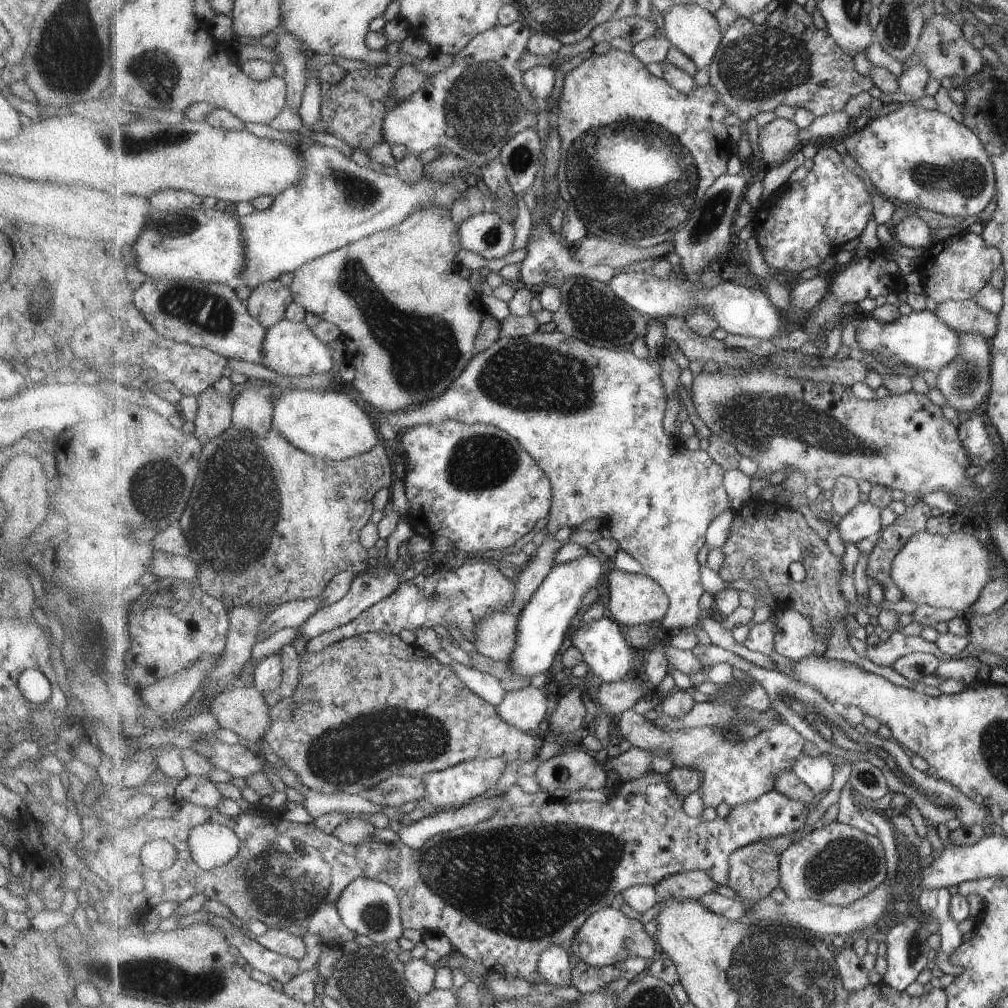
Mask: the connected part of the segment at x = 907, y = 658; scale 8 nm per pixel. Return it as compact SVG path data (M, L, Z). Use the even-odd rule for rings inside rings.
M911 652L911 654L899 657L891 667L908 680L921 681L925 676L934 675L942 661L935 654Z

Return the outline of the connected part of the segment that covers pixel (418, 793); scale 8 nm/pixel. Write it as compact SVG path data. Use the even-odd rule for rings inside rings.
M395 775L373 786L369 792L365 793L365 797L375 804L383 805L390 811L395 806L407 804L413 800L422 804L425 792L427 788L425 788L424 777Z

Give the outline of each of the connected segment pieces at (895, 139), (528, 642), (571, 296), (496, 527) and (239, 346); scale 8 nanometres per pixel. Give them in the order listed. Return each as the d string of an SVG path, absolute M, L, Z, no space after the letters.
M925 102L903 104L895 112L871 117L864 128L845 134L841 139L847 153L867 173L870 183L879 194L899 200L903 206L918 206L948 216L977 216L996 198L997 178L992 157L981 137L966 124L928 106Z
M589 554L575 562L565 562L565 564L553 567L551 574L545 578L543 586L535 592L531 602L519 615L517 648L513 652L513 658L509 662L505 662L505 664L513 666L513 672L517 676L531 680L534 676L545 674L553 666L553 662L567 638L571 622L583 606L581 600L585 598L585 594L591 588L595 588L601 582L603 572L605 572L605 562L595 554Z
M571 276L571 278L560 284L560 288L563 296L563 304L557 312L553 313L553 320L557 330L565 333L565 336L579 338L579 340L583 340L583 342L592 344L597 348L618 351L625 350L625 352L631 352L631 342L633 340L639 338L644 340L645 333L647 332L647 316L639 312L636 308L628 306L621 298L617 298L610 284L605 284L590 277Z
M447 420L445 424L423 424L423 426L415 426L411 430L407 430L401 438L402 446L404 447L404 473L403 477L404 488L406 498L409 502L408 513L403 518L410 525L411 529L420 537L428 538L431 542L434 542L435 537L449 538L454 545L455 552L465 554L469 553L480 553L486 551L505 550L509 546L513 546L515 542L521 540L523 536L529 534L537 522L545 516L549 516L552 510L552 493L553 488L549 476L539 468L537 460L533 458L530 452L527 452L520 441L516 437L511 436L508 432L495 428L488 424L477 423L477 424L465 424L465 422L457 422L457 420Z
M138 279L134 300L137 310L153 328L169 340L196 347L207 347L223 357L264 365L265 328L237 296L235 285L202 283L192 280Z

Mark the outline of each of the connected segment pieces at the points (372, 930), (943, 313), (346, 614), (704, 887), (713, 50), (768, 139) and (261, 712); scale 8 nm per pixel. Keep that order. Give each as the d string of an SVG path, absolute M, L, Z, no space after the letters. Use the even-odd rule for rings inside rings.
M367 876L356 878L341 893L337 900L337 908L347 928L359 936L367 936L378 945L382 942L391 942L391 940L399 941L405 932L399 896L383 880L367 878Z
M947 300L937 305L934 311L939 320L949 324L959 334L963 332L979 332L987 338L995 338L999 332L999 318L973 300Z
M395 569L389 570L381 578L376 578L370 573L356 577L351 585L349 594L343 600L339 600L337 604L320 608L309 620L304 622L300 628L301 637L308 643L310 640L317 638L317 636L321 636L321 634L332 632L336 628L349 624L349 622L355 620L362 612L365 612L365 610L375 606L380 600L393 594L399 588L401 581L401 576L395 572Z
M692 870L668 876L653 885L653 888L661 900L667 900L671 896L675 896L679 900L689 900L700 899L705 894L713 893L719 885L709 876L708 872Z
M679 4L679 6L673 6L663 20L663 34L672 41L672 46L684 52L685 56L689 56L697 64L698 70L707 69L715 60L724 35L717 17L709 12L709 9L701 8L696 4Z
M778 117L760 128L758 143L765 164L770 167L785 162L803 144L799 132L797 124Z
M253 686L227 689L213 700L209 711L219 727L233 731L241 738L257 742L269 735L269 704Z

